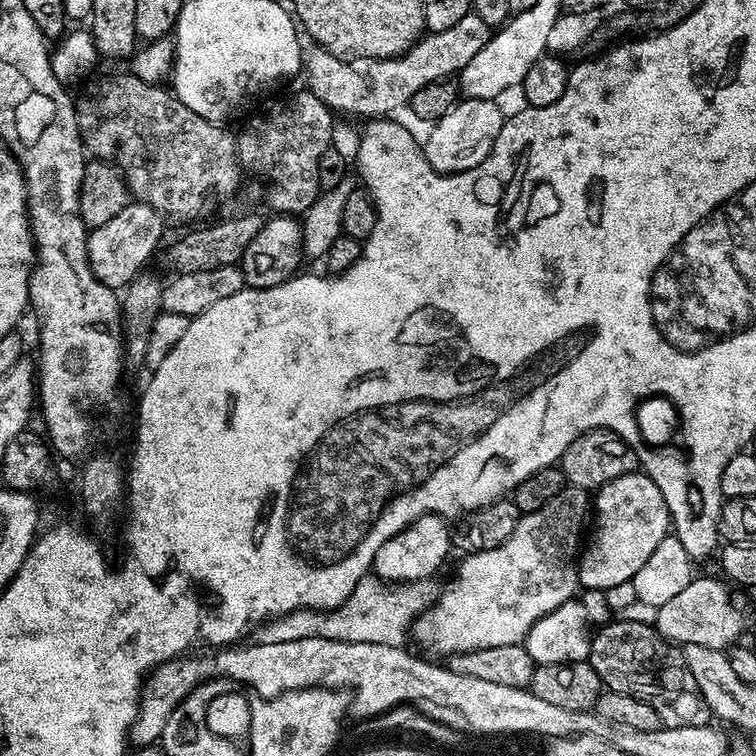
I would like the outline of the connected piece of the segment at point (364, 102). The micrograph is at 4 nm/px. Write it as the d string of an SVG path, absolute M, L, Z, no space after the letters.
M469 12L462 20L450 26L448 30L425 33L419 40L407 49L401 56L392 56L390 59L342 59L330 54L319 46L305 51L302 64L304 75L308 82L307 87L316 97L327 105L332 111L339 113L356 114L363 118L382 118L404 107L412 100L414 94L422 87L432 84L436 80L447 79L457 75L465 68L466 63L477 54L491 36L490 25L478 18L476 13Z

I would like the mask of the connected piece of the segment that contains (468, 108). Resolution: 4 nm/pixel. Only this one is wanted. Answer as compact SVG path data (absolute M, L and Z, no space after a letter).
M471 98L461 99L450 109L441 120L435 121L428 132L428 137L423 137L422 147L424 157L430 168L435 172L465 172L471 168L477 168L490 154L494 146L494 138L498 138L498 130L502 130L506 119L506 112L499 108L496 100L474 100Z

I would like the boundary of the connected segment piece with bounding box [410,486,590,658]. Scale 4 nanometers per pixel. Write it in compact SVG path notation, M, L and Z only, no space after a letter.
M566 486L554 498L550 498L542 510L523 513L518 526L514 526L514 534L510 534L502 546L481 552L469 551L468 557L457 566L452 581L439 589L436 603L413 622L411 639L416 639L425 648L425 653L433 652L428 654L436 658L456 656L470 650L486 650L490 646L521 643L532 624L577 595L578 553L582 548L580 531L584 528L584 515L587 512L589 515L589 493L582 488Z

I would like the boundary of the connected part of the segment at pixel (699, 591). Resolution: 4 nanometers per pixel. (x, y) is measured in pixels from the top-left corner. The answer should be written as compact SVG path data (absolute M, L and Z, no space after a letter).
M692 579L686 590L681 590L656 610L656 631L676 646L711 644L713 648L724 650L735 645L739 641L736 639L744 632L744 612L728 593L729 585L720 580Z

